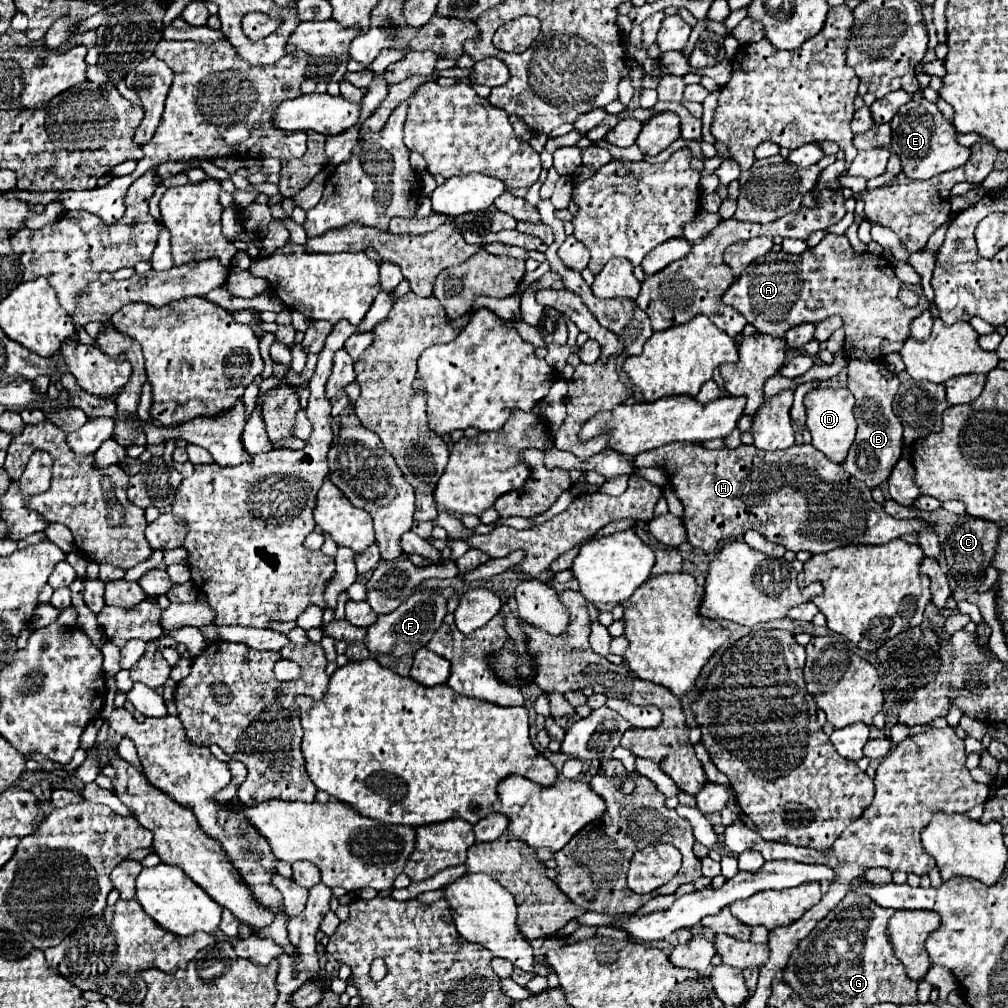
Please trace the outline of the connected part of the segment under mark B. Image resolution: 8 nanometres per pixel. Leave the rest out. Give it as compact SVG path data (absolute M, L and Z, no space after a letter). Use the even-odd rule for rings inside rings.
M849 360L849 380L847 388L855 396L855 418L857 418L857 438L849 450L847 460L843 462L845 472L859 478L867 484L867 488L881 486L895 462L901 458L903 446L903 424L893 414L893 398L899 388L899 378L891 378L883 362L863 362L863 360Z

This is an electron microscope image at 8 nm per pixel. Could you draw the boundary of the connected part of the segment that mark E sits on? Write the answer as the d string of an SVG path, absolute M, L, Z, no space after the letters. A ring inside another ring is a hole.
M919 92L913 94L913 100L899 108L891 120L891 152L899 156L901 170L913 180L929 180L947 170L959 168L969 160L971 150L955 142L955 128L949 124L935 104L927 102Z

